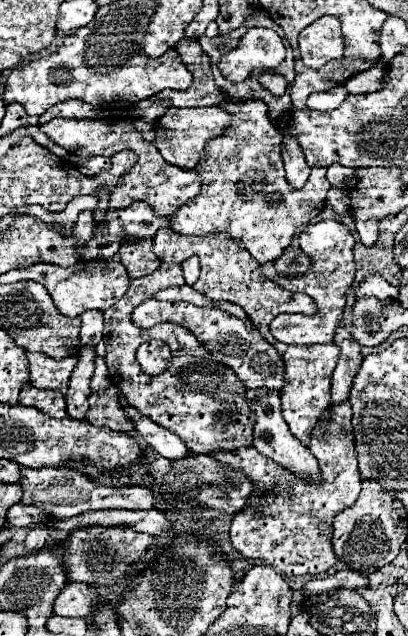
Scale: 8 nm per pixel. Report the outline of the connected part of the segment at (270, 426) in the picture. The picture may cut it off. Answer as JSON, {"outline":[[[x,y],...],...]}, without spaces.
{"outline":[[[247,389],[247,403],[251,405],[251,411],[255,413],[255,429],[253,429],[253,435],[255,435],[255,443],[253,447],[273,459],[275,463],[291,469],[293,473],[301,475],[301,477],[307,477],[311,481],[319,481],[319,467],[317,467],[317,459],[311,455],[311,451],[299,443],[299,439],[287,429],[287,423],[283,421],[283,415],[281,415],[281,401],[279,401],[279,393],[275,393],[275,389]]]}

